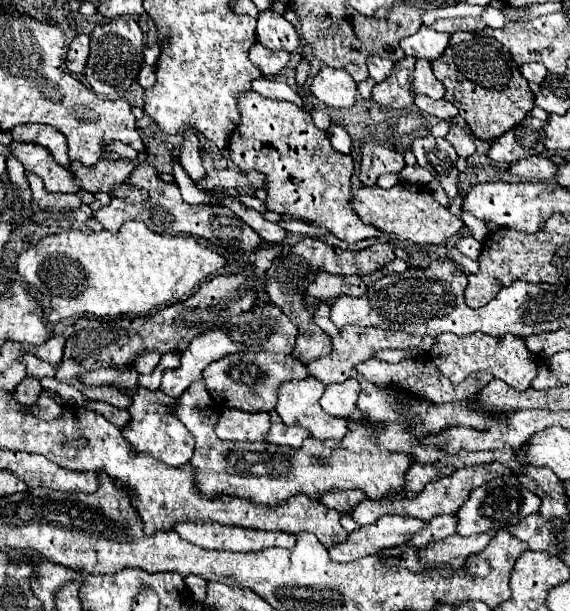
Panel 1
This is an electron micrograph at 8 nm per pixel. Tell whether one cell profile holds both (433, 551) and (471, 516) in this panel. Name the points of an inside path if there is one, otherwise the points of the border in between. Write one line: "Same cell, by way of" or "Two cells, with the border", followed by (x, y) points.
Two cells, with the border (456, 534), (468, 537), (483, 534), (489, 531), (495, 531)

